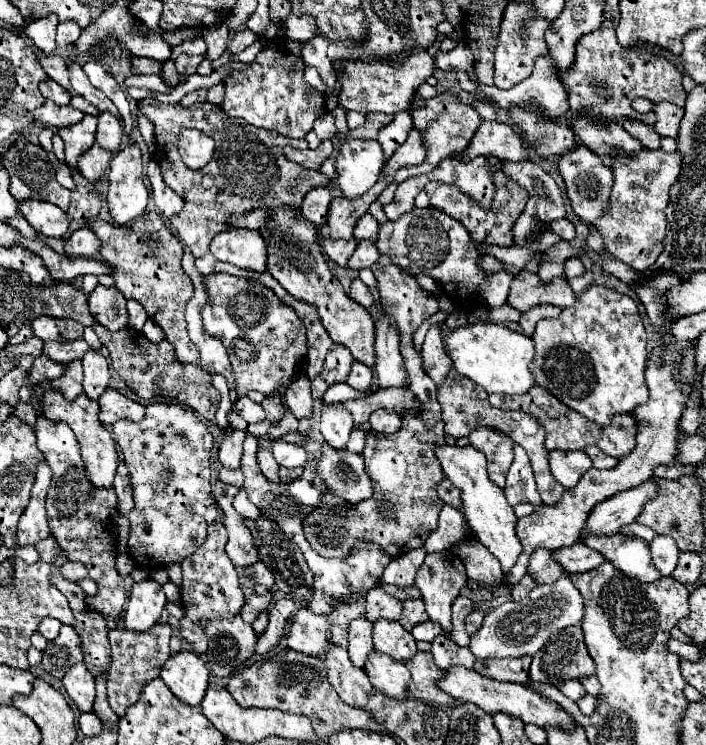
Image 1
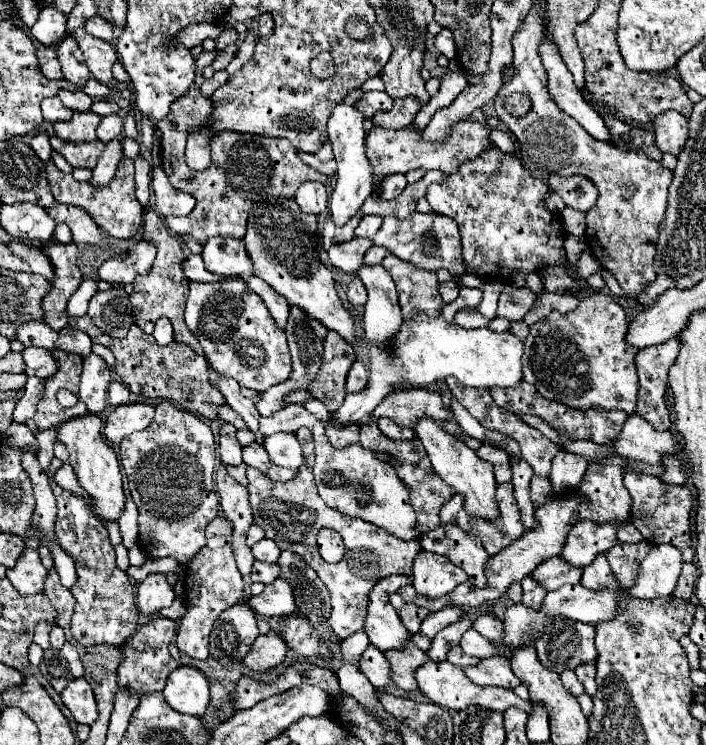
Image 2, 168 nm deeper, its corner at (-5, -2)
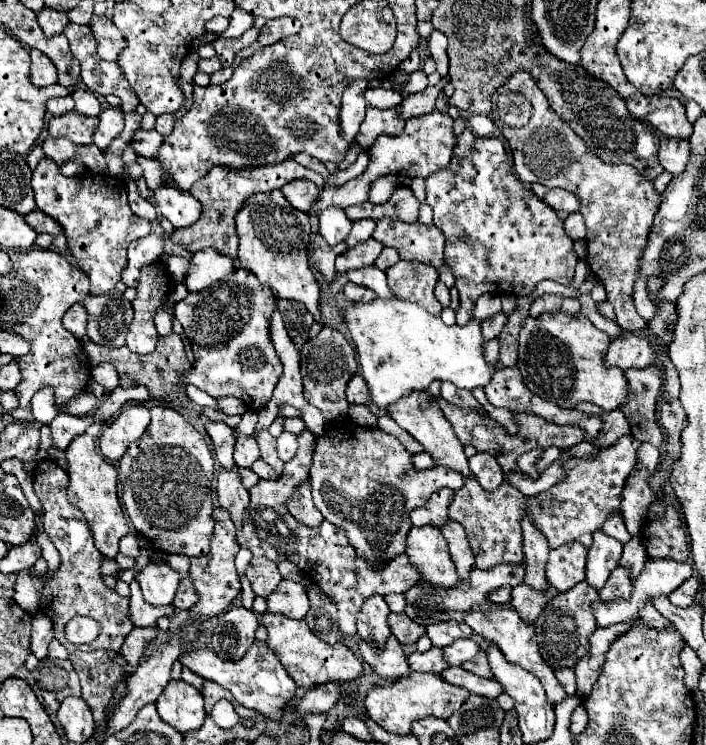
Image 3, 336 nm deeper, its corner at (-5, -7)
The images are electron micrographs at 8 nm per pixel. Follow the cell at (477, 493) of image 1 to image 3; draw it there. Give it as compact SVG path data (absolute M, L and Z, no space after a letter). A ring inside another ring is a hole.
M412 392L412 396L406 396L406 400L398 400L396 404L392 404L392 408L388 408L388 414L396 420L398 426L402 426L406 432L410 432L424 446L424 450L434 458L436 466L442 464L442 466L462 472L466 478L472 478L472 472L468 468L468 458L464 456L460 440L456 440L452 426L448 424L448 420L444 420L440 406L428 392Z

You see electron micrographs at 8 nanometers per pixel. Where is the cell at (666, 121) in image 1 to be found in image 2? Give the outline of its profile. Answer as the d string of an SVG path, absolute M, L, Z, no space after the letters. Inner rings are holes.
M664 111L654 119L654 137L662 153L678 155L688 139L686 117L678 111Z

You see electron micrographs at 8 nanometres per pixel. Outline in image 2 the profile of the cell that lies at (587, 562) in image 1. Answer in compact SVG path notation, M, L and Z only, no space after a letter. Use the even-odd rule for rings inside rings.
M558 555L540 563L540 567L536 567L532 577L538 583L542 583L548 591L554 591L566 583L580 583L582 571L584 571L582 567L572 567L564 557Z

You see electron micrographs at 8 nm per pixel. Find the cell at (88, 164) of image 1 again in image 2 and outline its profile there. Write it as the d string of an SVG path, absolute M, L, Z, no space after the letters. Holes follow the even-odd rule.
M50 137L50 145L54 151L64 155L64 159L72 167L84 167L84 169L94 169L98 157L104 151L104 143L92 141L92 143L66 143L58 137Z

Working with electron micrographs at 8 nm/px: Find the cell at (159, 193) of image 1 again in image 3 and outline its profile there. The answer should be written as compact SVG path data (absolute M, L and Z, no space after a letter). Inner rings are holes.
M158 188L154 192L154 206L160 208L160 214L166 216L174 228L190 226L198 220L202 206L186 192L178 192L176 188Z

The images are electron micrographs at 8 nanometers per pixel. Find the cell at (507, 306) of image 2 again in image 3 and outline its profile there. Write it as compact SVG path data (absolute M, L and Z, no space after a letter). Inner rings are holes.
M502 312L496 314L496 316L492 316L492 318L486 318L486 320L482 322L484 342L488 342L488 340L492 340L492 338L498 338L500 330L504 328L504 324L506 324L506 316L504 316Z

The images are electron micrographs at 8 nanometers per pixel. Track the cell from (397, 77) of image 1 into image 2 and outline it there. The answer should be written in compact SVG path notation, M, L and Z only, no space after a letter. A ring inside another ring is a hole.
M368 91L368 93L364 93L356 103L354 103L354 107L358 109L358 111L362 111L362 115L364 117L372 117L372 115L376 115L378 111L390 111L392 109L393 99L388 97L388 94L384 91Z

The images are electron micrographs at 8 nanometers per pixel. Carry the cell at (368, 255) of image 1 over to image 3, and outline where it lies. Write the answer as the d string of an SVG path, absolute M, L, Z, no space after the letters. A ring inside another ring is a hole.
M384 248L374 266L380 268L380 270L388 270L388 268L394 266L398 260L400 260L400 256L398 256L398 252L396 252L394 248Z

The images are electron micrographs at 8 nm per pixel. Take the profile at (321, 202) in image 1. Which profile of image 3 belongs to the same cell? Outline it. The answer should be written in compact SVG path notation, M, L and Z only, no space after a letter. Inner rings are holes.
M292 180L290 184L286 184L284 188L282 188L282 194L284 194L284 198L294 206L294 208L298 208L298 210L302 210L302 212L310 212L312 210L312 206L314 206L314 202L316 202L316 198L318 198L318 188L316 188L316 184L314 182L310 182L310 180Z

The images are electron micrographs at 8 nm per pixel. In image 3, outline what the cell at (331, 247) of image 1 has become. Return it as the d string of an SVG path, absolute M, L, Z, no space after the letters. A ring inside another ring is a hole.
M374 238L360 242L354 248L348 248L344 254L340 254L336 258L336 272L348 272L348 270L356 270L356 268L374 264L374 260L380 256L382 248L384 246Z

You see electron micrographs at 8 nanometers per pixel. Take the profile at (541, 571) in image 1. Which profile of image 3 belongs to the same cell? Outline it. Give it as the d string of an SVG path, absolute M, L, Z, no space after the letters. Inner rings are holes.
M512 608L508 610L492 610L492 612L466 612L464 614L464 622L482 638L486 638L488 642L496 644L500 648L500 652L504 654L504 658L512 664L522 666L524 670L532 672L544 686L546 696L550 700L550 704L558 704L562 698L566 698L564 688L560 686L560 682L554 676L554 670L548 668L548 664L542 660L540 652L538 652L538 644L536 644L536 634L534 634L534 626L526 626L524 622L520 622L518 612L514 612Z

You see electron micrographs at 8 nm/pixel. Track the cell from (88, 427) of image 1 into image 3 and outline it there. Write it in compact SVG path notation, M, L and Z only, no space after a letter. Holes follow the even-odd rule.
M95 423L90 426L84 434L76 436L70 446L66 448L66 458L70 464L68 476L70 476L70 486L68 486L68 500L72 506L78 506L84 512L84 518L92 530L92 538L96 548L106 560L116 560L116 554L120 552L118 542L130 532L130 522L124 516L124 510L118 502L118 492L116 492L116 482L118 482L118 472L112 464L108 464L100 454L96 454L96 439L101 434L103 423Z

